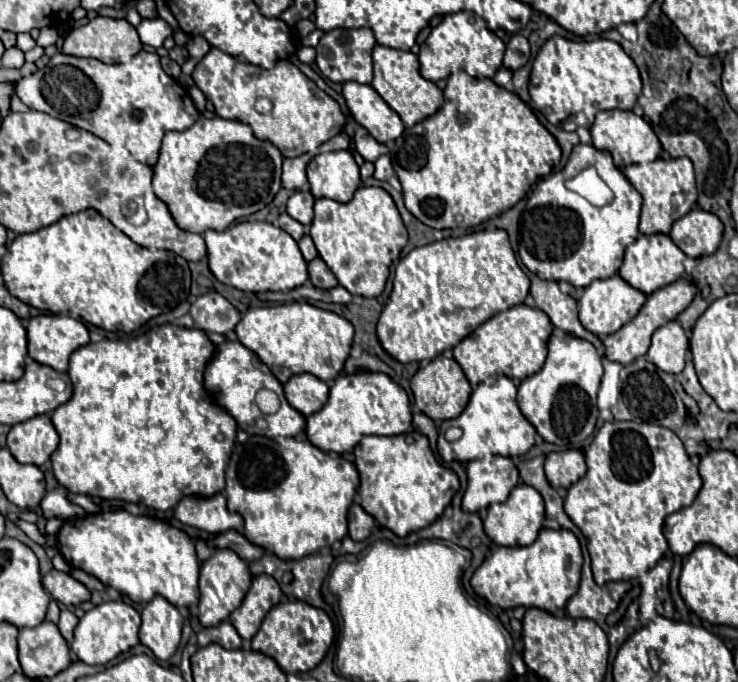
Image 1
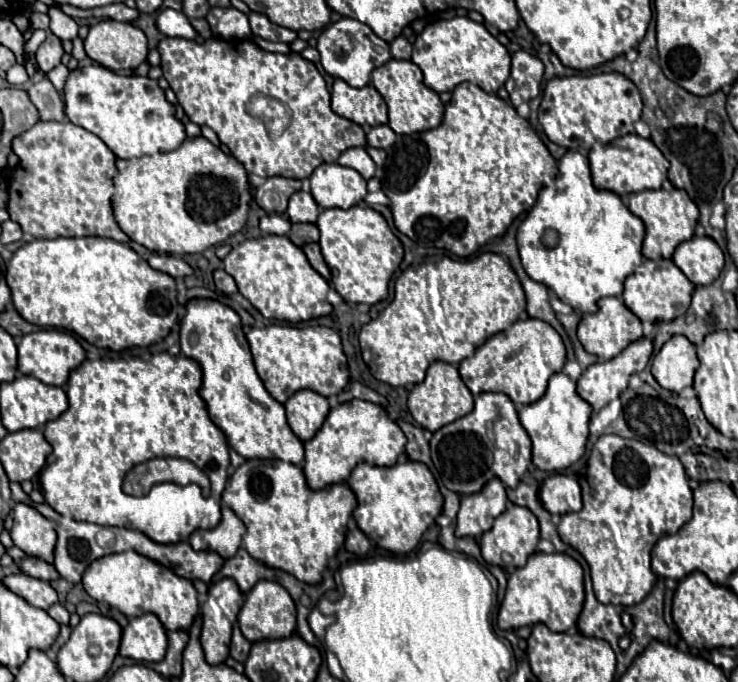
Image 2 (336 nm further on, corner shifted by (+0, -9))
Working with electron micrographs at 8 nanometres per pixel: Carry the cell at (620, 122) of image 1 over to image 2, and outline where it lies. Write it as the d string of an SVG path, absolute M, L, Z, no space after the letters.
M637 133L617 137L607 145L597 143L589 151L589 163L591 163L593 185L597 189L607 189L617 195L628 194L631 191L643 191L643 189L657 189L665 181L667 169L669 169L669 161L653 145L653 141L643 139Z

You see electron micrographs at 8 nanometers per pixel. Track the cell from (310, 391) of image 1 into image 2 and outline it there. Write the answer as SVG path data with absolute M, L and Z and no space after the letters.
M301 389L287 399L285 409L293 433L301 441L307 441L319 431L321 423L325 421L325 415L329 413L329 401L315 391Z

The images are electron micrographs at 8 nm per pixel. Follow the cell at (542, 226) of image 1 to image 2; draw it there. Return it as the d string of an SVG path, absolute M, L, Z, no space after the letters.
M567 151L559 161L559 177L563 181L563 187L557 189L555 197L537 201L535 207L529 211L527 219L519 225L517 229L519 255L527 275L533 281L553 289L557 297L569 303L575 311L593 313L597 311L597 299L609 295L621 295L625 277L631 275L639 263L643 263L641 243L645 235L645 225L637 215L633 215L623 205L617 193L597 189L593 185L589 159L585 155L577 151Z

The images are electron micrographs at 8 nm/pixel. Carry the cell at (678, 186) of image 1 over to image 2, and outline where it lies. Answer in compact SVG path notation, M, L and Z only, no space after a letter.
M647 189L629 195L629 211L645 223L645 241L643 241L643 255L647 259L671 259L675 247L681 241L693 237L693 229L699 219L697 205L689 199L685 189Z

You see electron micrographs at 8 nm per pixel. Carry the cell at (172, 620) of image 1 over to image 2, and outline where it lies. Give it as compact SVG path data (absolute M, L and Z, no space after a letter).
M145 613L131 619L123 629L119 653L135 661L163 661L167 653L167 631L159 617L153 613Z

